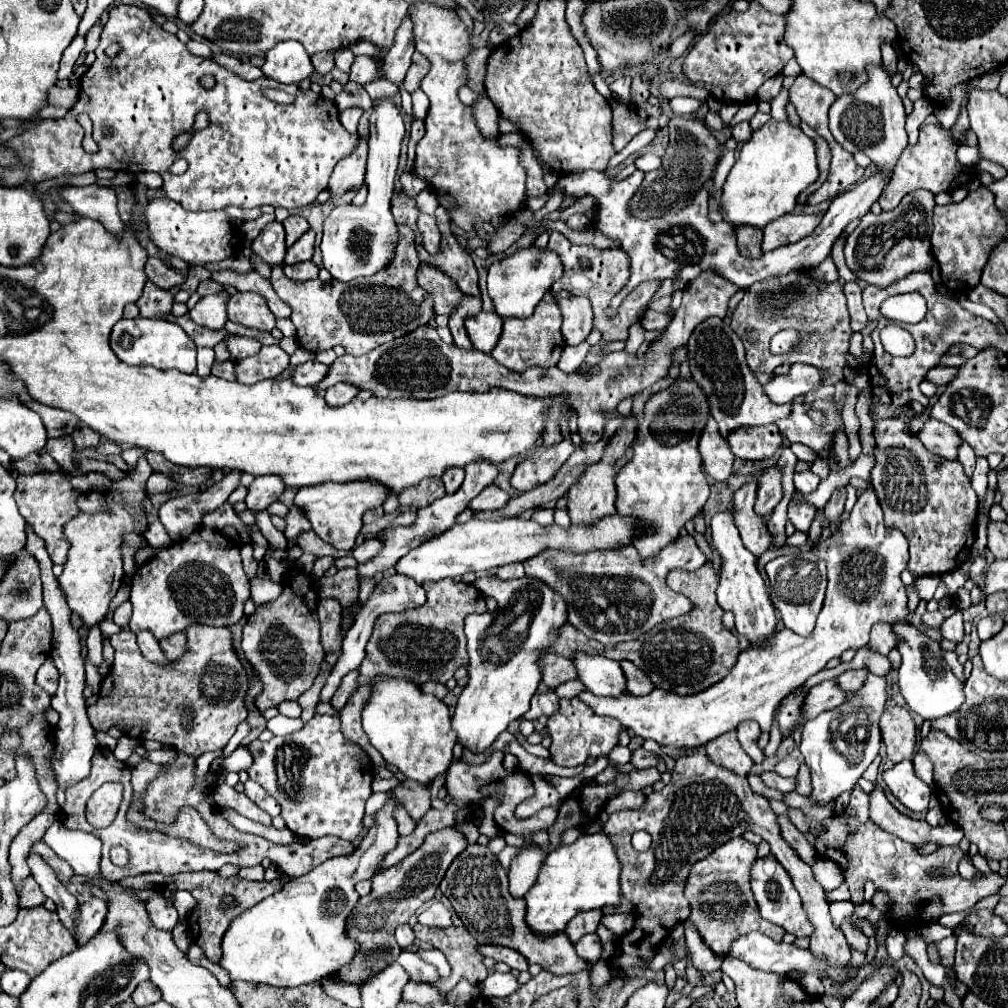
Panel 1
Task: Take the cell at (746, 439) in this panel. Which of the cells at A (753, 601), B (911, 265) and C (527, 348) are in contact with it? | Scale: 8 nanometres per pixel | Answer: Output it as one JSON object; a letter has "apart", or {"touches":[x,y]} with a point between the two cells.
{"A":"apart","B":"apart","C":"apart"}

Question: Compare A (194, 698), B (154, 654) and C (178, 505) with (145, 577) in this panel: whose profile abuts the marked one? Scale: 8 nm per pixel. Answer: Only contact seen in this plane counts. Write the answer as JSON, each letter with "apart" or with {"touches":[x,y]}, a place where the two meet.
{"A":{"touches":[205,624]},"B":{"touches":[150,631]},"C":{"touches":[186,536]}}

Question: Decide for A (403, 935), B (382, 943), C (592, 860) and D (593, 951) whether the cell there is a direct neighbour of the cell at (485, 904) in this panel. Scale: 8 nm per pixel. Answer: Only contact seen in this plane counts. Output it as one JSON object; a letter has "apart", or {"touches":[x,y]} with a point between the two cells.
{"A":"apart","B":{"touches":[448,868]},"C":{"touches":[531,927]},"D":{"touches":[580,956]}}

